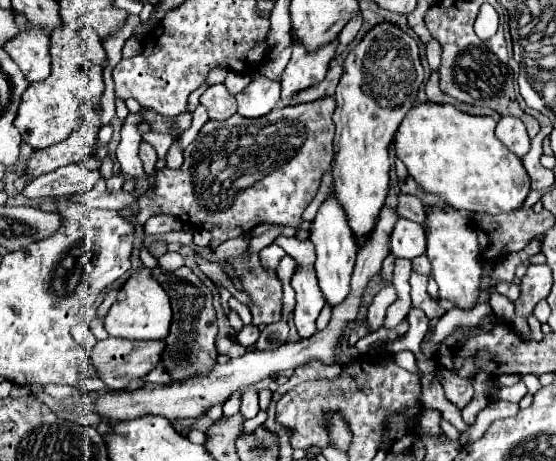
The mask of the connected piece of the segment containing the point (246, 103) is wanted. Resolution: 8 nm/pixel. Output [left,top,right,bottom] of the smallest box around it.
[235,76,279,118]

